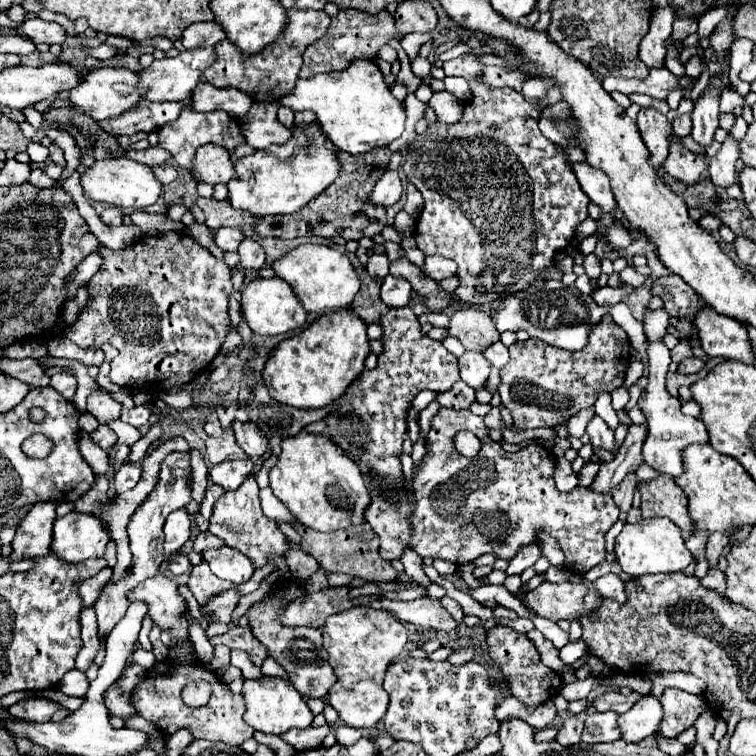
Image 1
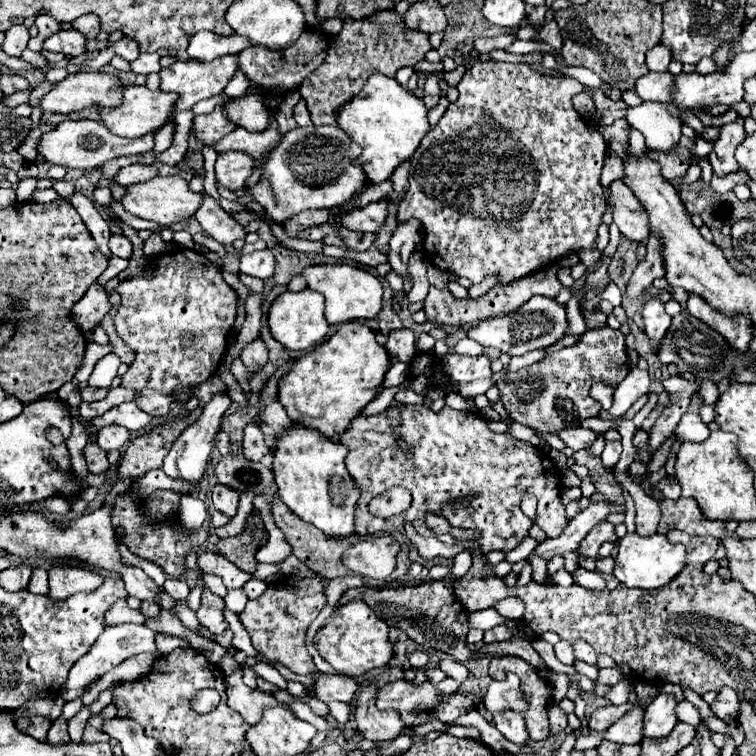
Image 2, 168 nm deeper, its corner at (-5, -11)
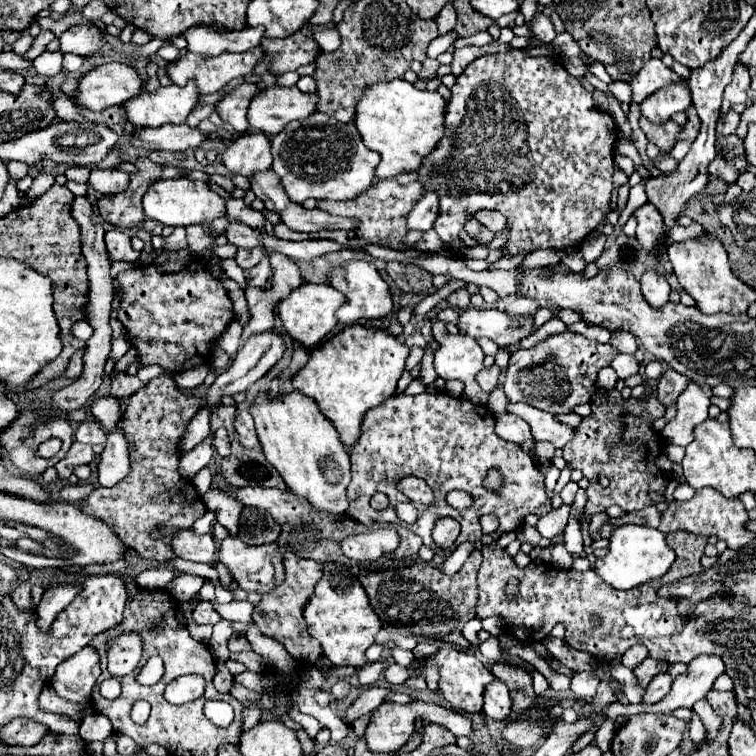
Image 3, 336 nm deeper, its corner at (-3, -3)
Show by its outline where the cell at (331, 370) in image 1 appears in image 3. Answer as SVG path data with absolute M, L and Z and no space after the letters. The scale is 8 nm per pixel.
M350 325L312 349L308 365L294 375L294 389L312 397L336 427L344 447L352 447L360 437L366 411L396 393L408 353L410 349L404 343L382 329Z

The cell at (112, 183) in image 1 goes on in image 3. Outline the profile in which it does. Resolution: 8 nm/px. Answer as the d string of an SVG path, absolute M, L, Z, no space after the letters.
M162 179L158 183L152 183L150 189L144 195L144 213L164 225L172 225L172 227L188 227L192 223L212 223L214 219L226 217L226 203L224 199L214 193L208 183L202 181L192 181L192 179Z

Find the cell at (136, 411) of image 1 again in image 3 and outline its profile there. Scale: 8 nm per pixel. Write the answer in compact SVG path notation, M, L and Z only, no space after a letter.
M112 371L110 373L110 393L118 399L130 397L132 393L142 387L142 381L136 375L128 375L126 371Z

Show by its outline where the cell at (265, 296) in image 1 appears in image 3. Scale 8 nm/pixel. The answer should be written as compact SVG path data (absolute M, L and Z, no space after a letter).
M302 283L296 291L292 291L280 305L278 305L278 317L282 319L284 331L300 341L300 345L312 349L318 347L326 335L336 327L336 311L346 303L346 297L334 289L332 285L318 285L318 283Z

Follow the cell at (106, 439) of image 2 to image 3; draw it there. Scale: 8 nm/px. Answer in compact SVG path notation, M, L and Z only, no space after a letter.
M120 431L108 435L108 443L102 451L102 459L98 465L98 483L102 487L114 487L130 473L130 457L128 445Z

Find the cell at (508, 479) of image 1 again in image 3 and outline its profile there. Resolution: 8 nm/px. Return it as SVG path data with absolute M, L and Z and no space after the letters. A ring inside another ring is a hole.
M436 391L436 393L420 393L420 395L394 395L390 399L386 399L382 405L374 407L368 411L368 415L364 417L362 421L362 435L360 439L356 441L356 445L352 445L350 449L350 459L352 459L352 481L348 485L348 515L358 521L358 523L364 523L368 525L368 521L376 521L376 511L370 507L370 499L374 493L382 491L390 497L390 511L382 511L378 513L378 519L380 521L388 521L388 519L394 519L394 505L396 503L402 503L402 493L396 489L396 483L402 479L402 477L408 477L408 475L414 475L414 477L420 477L428 483L428 487L432 487L434 491L434 503L430 505L422 505L422 503L416 503L416 509L418 509L418 523L412 525L412 531L416 535L420 535L424 539L424 545L430 547L432 551L436 553L442 553L446 555L446 549L438 549L432 541L432 527L434 523L440 519L440 517L452 517L462 525L462 531L458 535L458 541L464 543L464 541L470 541L474 539L472 543L482 543L482 545L488 545L488 543L494 543L502 533L508 533L508 531L516 531L524 517L530 515L530 513L536 513L536 515L546 515L550 509L552 509L552 503L546 495L546 487L544 487L544 475L538 471L534 459L530 453L524 453L516 443L512 441L504 441L496 435L494 431L494 415L490 413L490 409L486 405L474 405L470 403L468 399L464 397L452 397L448 395L446 391ZM496 467L500 469L500 473L504 475L504 485L500 491L488 491L482 487L482 481L486 479L486 473ZM452 489L462 489L462 491L468 491L472 497L474 497L474 507L472 509L464 509L464 511L456 511L452 509L448 503L446 503L446 493L452 491ZM484 513L492 513L500 519L500 527L490 533L490 535L484 535L478 527L478 517L482 517Z

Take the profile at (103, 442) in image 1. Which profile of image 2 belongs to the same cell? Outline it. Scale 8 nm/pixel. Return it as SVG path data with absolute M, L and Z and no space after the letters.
M88 443L84 447L84 459L88 463L90 473L102 473L108 467L108 459L106 459L106 451L98 445L98 443Z

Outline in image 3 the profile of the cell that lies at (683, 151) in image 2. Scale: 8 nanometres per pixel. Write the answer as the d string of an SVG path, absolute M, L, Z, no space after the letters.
M640 119L640 127L642 127L642 131L646 133L646 137L650 139L650 143L654 143L654 145L658 145L660 147L660 155L656 157L656 161L654 163L658 163L658 159L666 153L666 151L670 151L672 149L672 145L676 143L676 135L678 135L678 131L680 131L680 125L676 123L676 121L666 121L666 123L660 123L660 125L654 125L654 123L650 123L648 119Z

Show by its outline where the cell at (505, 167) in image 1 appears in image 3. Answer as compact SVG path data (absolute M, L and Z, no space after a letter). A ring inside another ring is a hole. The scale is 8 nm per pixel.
M522 49L484 55L462 71L450 91L446 135L424 159L418 175L426 191L440 193L440 217L434 223L434 231L448 241L454 251L464 247L458 239L458 231L478 209L494 209L508 219L510 241L504 247L508 257L534 249L568 249L598 229L608 211L614 187L612 151L618 141L618 127L606 111L594 105L592 93L586 91L560 61L532 57ZM448 129L454 147L448 147ZM458 137L464 147L456 147Z

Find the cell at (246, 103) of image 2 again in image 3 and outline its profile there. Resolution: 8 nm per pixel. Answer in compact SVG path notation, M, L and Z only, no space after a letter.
M270 87L258 93L248 109L248 121L254 131L280 133L286 123L294 119L306 119L316 113L318 95L302 93L298 87Z

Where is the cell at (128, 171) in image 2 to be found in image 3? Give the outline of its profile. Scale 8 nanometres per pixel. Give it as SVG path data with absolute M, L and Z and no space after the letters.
M92 169L88 185L100 195L110 195L110 193L124 191L128 187L128 179L130 179L130 175L124 171L118 171L118 169L106 169L106 171Z

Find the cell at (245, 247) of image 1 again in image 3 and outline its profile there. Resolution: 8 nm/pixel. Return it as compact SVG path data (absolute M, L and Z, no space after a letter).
M264 247L238 249L238 253L236 253L236 263L238 263L242 269L250 269L250 267L258 265L262 257L264 257Z

